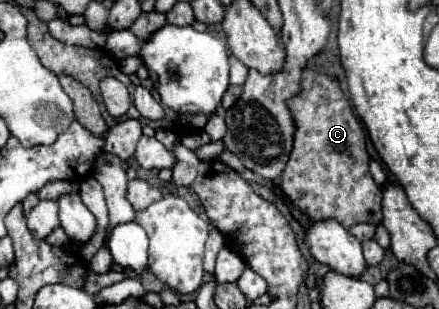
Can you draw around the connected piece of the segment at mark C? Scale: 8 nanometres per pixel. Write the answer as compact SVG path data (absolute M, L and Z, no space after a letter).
M305 69L301 79L301 93L295 99L291 99L289 107L293 111L297 133L291 157L281 175L281 189L285 191L285 195L313 221L337 219L345 229L357 223L377 225L381 221L381 187L373 181L369 173L369 155L365 149L363 127L353 115L353 109L343 91L339 89L337 81L329 75Z

